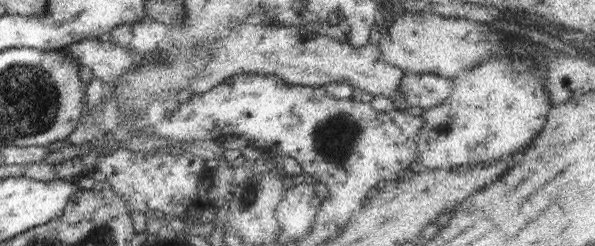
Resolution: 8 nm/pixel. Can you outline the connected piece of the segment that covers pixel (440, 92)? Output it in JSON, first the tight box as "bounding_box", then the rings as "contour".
{"bounding_box":[397,73,452,110],"contour":[[[406,73],[397,87],[410,106],[424,110],[442,103],[451,94],[452,88],[451,78],[426,73]]]}

